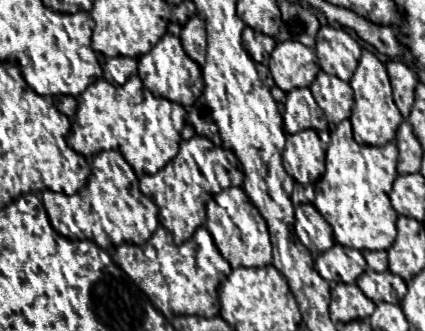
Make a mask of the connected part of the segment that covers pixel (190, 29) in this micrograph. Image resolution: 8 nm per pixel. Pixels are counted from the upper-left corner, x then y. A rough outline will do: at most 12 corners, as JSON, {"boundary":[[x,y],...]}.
{"boundary":[[200,16],[182,26],[182,48],[204,64],[206,26]]}

